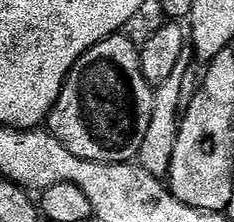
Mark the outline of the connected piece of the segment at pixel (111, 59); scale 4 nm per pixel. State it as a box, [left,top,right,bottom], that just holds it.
[49,35,154,164]

